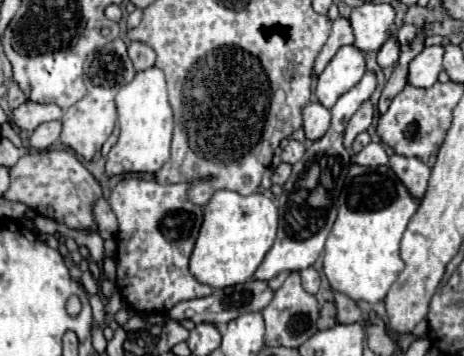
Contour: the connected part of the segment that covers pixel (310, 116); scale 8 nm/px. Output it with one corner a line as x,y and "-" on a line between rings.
319,102
305,106
305,110
303,110
303,130
305,130
305,138
309,142
323,138
323,134
329,128
329,122
331,122
329,110
323,108

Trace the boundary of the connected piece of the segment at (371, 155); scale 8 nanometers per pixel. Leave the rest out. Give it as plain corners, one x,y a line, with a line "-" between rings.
367,144
359,154
353,154
351,156
351,164
359,164
359,166
369,166
369,168
375,168
375,166
383,166
387,164
387,152
381,144

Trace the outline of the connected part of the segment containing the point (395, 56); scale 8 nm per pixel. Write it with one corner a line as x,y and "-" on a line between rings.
389,28
389,36
377,52
377,62
381,68
393,66
399,60
399,42
393,38
393,28

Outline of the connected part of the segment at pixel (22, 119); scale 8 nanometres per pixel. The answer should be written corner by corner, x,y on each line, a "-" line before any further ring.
25,102
19,108
13,110
13,120
19,130
33,132
39,124
59,120
63,116
63,110
55,104
39,104
39,102

